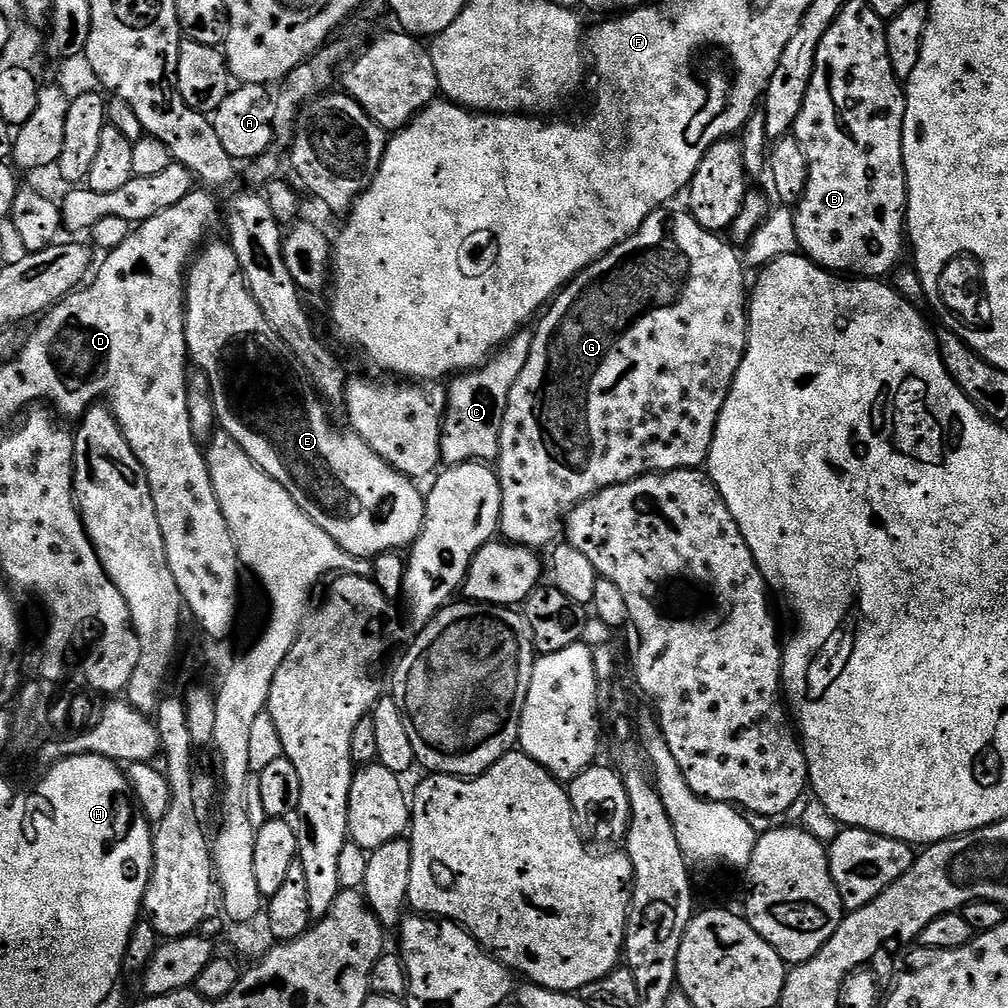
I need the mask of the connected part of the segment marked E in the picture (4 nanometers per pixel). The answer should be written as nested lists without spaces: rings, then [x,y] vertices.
[[[205,243],[201,247],[186,273],[184,329],[186,330],[186,342],[188,343],[188,354],[191,363],[199,371],[209,376],[213,406],[216,409],[215,419],[218,421],[219,427],[226,434],[230,434],[230,438],[234,438],[234,442],[238,442],[238,446],[242,446],[242,450],[246,450],[248,457],[266,474],[270,474],[270,478],[274,478],[274,482],[282,485],[290,494],[290,498],[294,498],[294,502],[298,502],[300,509],[318,526],[322,526],[322,530],[326,530],[326,534],[330,534],[330,538],[334,538],[334,542],[338,542],[338,546],[342,546],[342,550],[346,550],[355,556],[375,558],[383,553],[404,550],[415,544],[420,536],[420,531],[424,528],[424,513],[426,511],[426,496],[423,491],[419,492],[416,489],[419,488],[417,481],[402,475],[398,470],[394,470],[394,466],[390,466],[382,457],[374,454],[374,450],[370,450],[370,446],[359,434],[351,430],[339,432],[328,421],[329,409],[316,393],[312,379],[308,377],[308,373],[303,368],[297,365],[295,356],[289,353],[287,346],[282,342],[282,338],[276,335],[274,326],[270,326],[270,322],[266,322],[266,314],[262,314],[262,310],[258,308],[258,302],[254,302],[254,298],[248,289],[248,283],[244,280],[242,270],[238,266],[238,258],[234,254],[231,243],[212,243]]]

